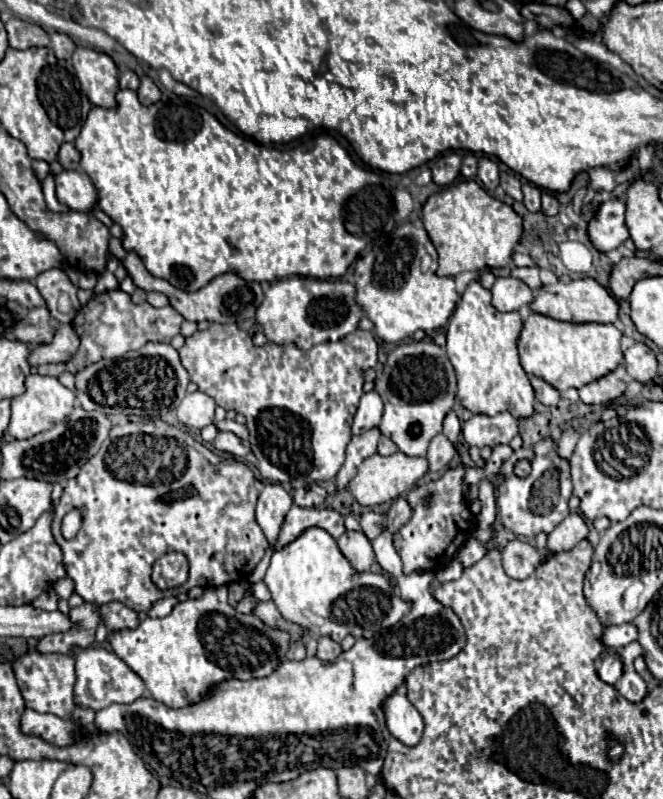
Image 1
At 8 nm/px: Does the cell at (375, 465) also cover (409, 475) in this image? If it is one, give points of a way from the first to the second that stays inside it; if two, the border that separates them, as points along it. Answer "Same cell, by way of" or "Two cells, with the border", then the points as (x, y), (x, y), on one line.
Same cell, by way of (386, 470)

